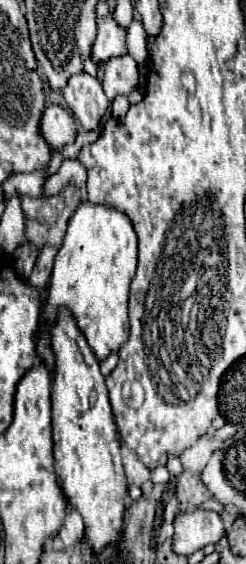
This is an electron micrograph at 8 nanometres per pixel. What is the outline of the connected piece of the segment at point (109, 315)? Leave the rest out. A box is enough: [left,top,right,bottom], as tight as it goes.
[46,201,138,361]

